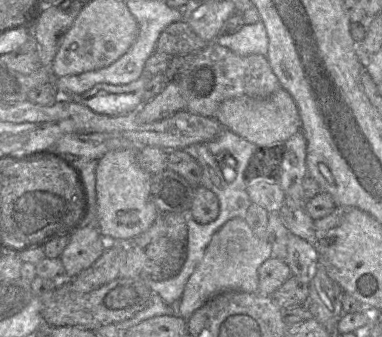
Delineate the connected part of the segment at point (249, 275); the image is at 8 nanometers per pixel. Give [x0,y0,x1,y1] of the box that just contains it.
[179,218,271,320]

